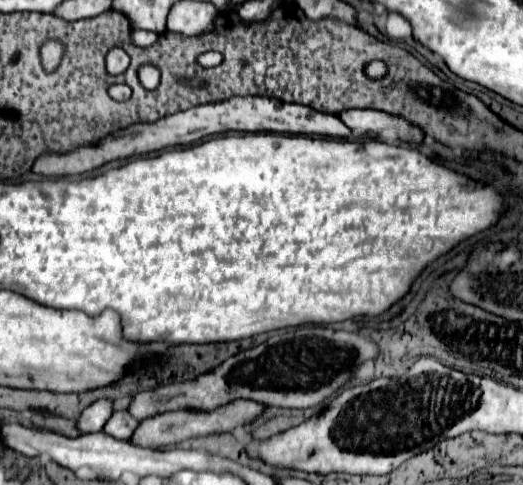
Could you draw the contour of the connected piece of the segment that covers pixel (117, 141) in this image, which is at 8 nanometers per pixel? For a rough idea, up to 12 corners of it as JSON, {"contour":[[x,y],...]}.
{"contour":[[234,97],[116,131],[70,155],[42,155],[46,177],[202,137],[290,133],[348,137],[334,115]]}

